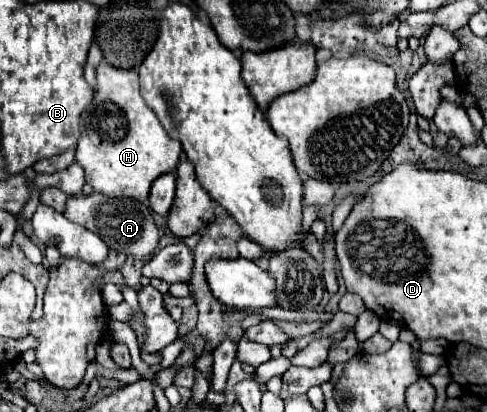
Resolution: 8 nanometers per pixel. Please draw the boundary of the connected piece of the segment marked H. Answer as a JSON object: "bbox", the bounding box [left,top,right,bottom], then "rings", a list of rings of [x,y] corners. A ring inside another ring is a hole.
{"bbox":[76,61,182,201],"rings":[[[102,61],[96,67],[96,93],[94,93],[94,101],[86,107],[86,111],[80,117],[80,131],[82,137],[76,147],[76,163],[84,167],[86,181],[94,187],[94,191],[100,191],[110,197],[118,197],[118,199],[128,197],[138,201],[148,199],[150,185],[154,183],[154,179],[174,171],[180,161],[182,145],[166,135],[154,111],[140,97],[138,73],[132,69],[122,71],[118,67],[110,67],[110,63],[106,61]]]}

